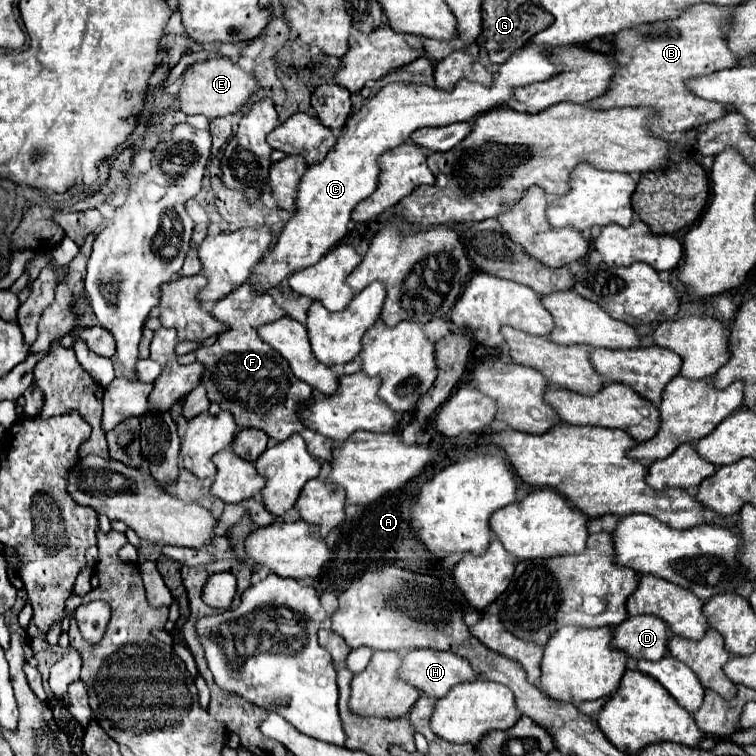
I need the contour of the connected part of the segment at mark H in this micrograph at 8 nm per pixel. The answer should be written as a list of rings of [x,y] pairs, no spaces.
[[[418,649],[418,651],[406,651],[402,657],[402,667],[400,667],[400,679],[404,679],[406,683],[412,683],[414,687],[418,687],[420,691],[424,691],[426,695],[440,699],[444,697],[454,685],[458,683],[470,683],[480,679],[480,673],[474,671],[474,667],[462,659],[456,653],[450,651],[436,651],[436,649]]]

